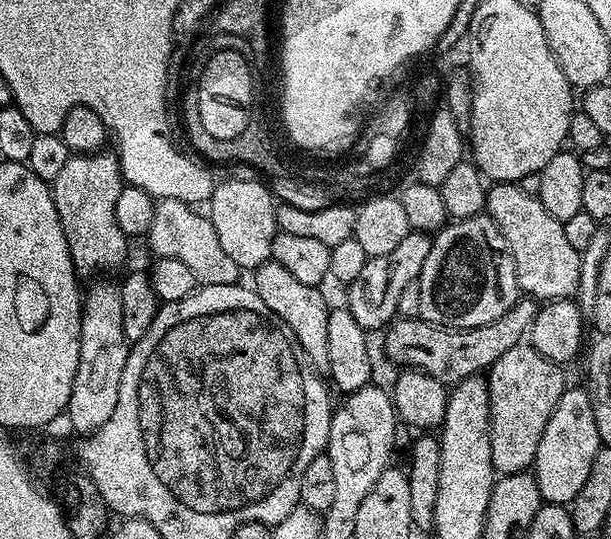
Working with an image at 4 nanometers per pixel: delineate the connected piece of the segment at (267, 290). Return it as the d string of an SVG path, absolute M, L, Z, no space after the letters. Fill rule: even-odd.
M267 261L264 265L254 270L253 288L255 293L297 335L297 343L301 343L301 351L309 355L311 364L320 371L326 371L329 367L329 315L331 309L327 301L323 298L323 289L310 285L309 283L300 283L300 281L287 270L281 267L281 263L276 261Z

